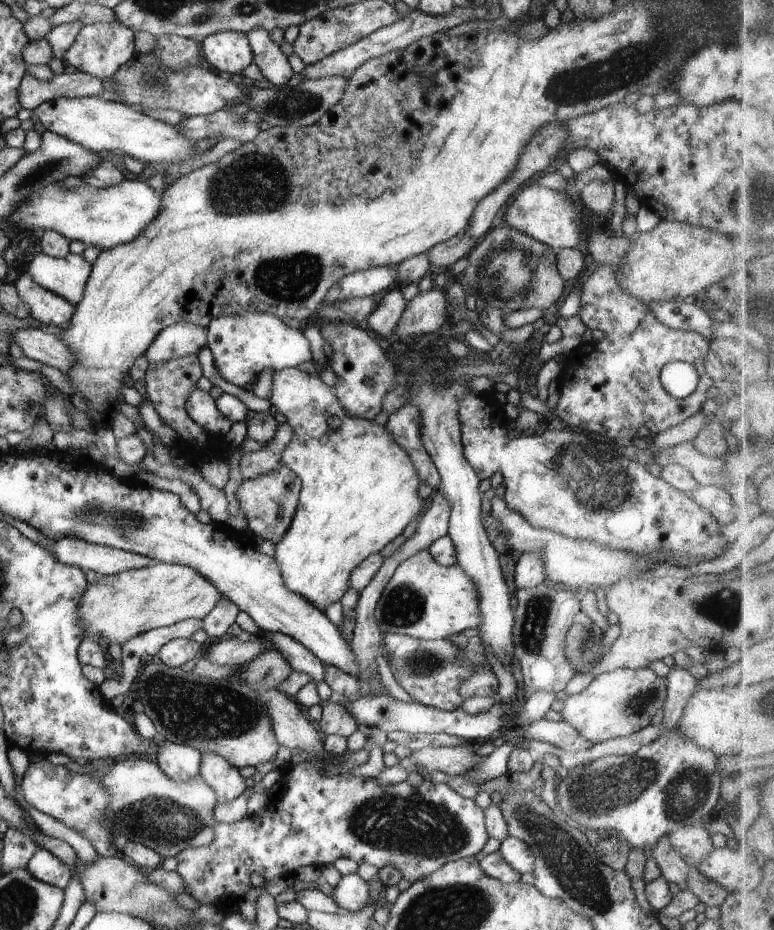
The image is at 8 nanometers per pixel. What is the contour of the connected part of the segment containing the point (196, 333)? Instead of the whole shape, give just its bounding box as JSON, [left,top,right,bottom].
[143,323,207,363]

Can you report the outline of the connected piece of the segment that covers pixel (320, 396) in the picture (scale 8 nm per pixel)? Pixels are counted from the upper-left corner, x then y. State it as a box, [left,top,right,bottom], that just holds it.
[269,367,427,611]

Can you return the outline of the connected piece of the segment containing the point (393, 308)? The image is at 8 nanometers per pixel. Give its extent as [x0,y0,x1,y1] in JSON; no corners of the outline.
[363,285,406,341]

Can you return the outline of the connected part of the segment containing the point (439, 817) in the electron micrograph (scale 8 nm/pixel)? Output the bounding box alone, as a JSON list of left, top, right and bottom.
[175,762,489,909]

